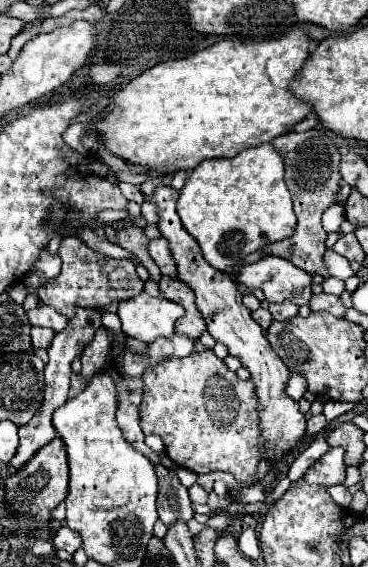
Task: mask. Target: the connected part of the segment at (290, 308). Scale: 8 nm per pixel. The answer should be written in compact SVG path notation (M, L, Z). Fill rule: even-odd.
M287 301L287 303L279 303L279 305L269 305L269 311L271 311L273 319L277 319L277 321L287 321L287 319L291 319L291 317L297 315L299 307L297 307L295 303Z

